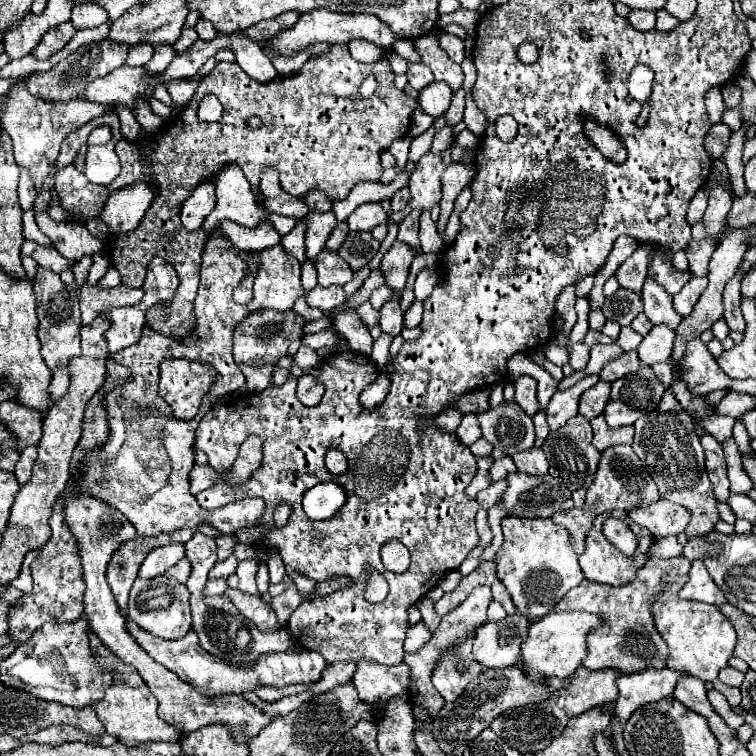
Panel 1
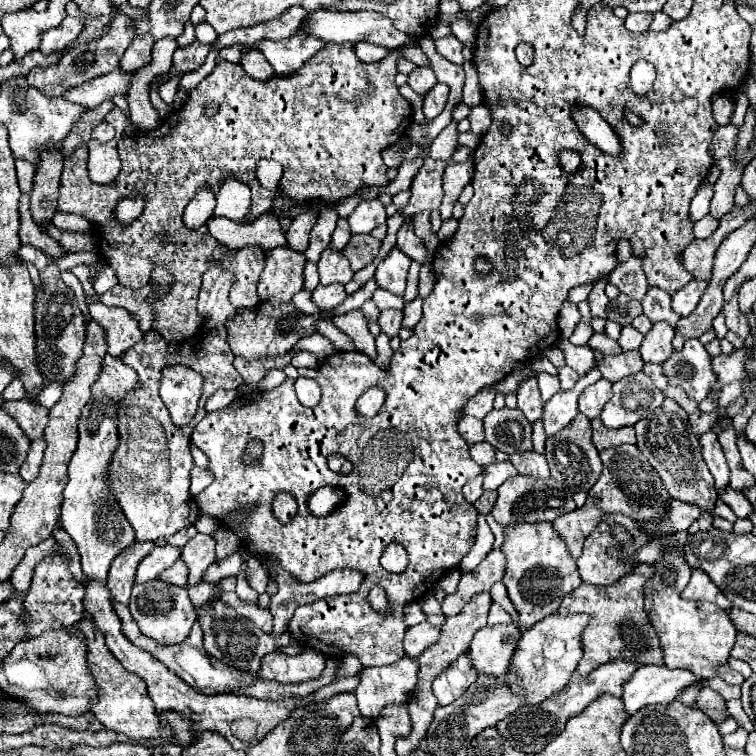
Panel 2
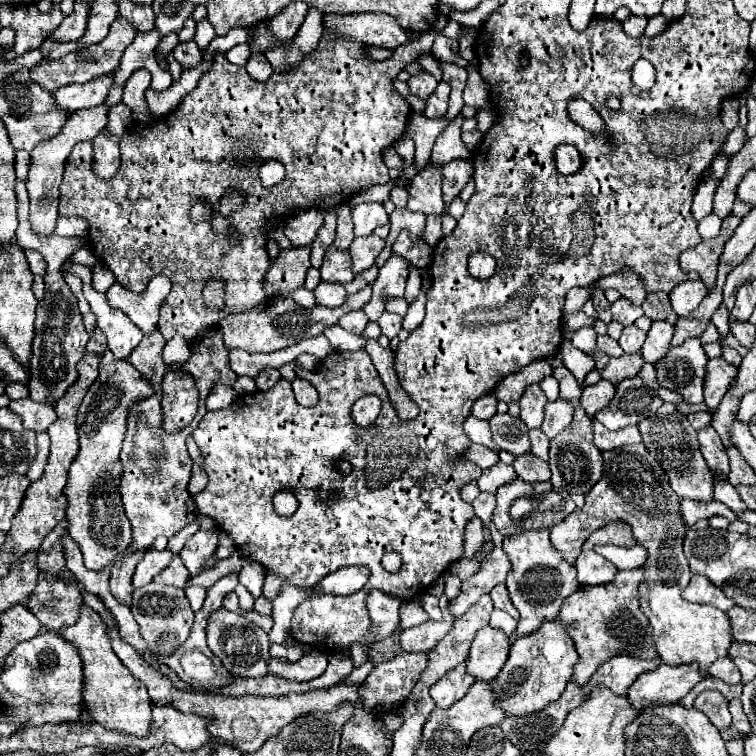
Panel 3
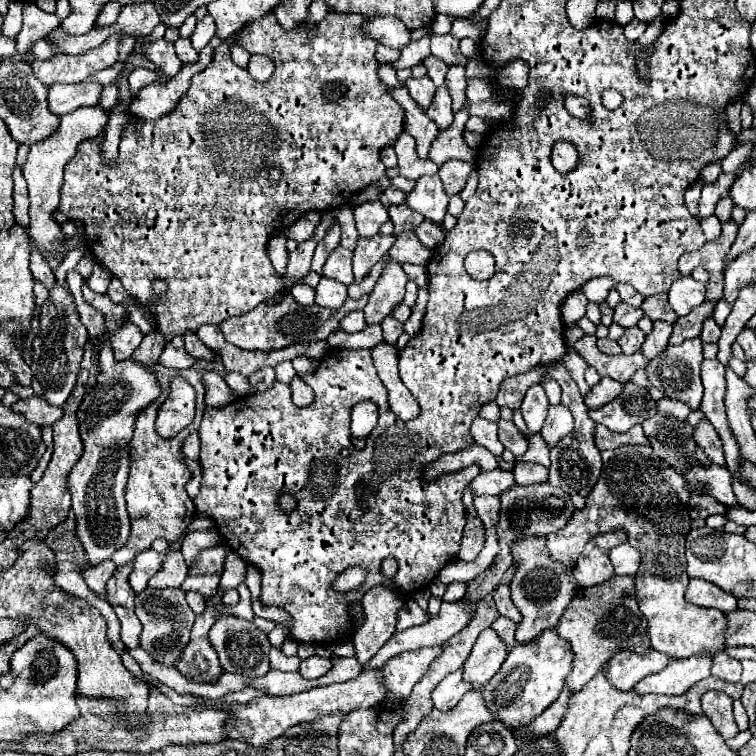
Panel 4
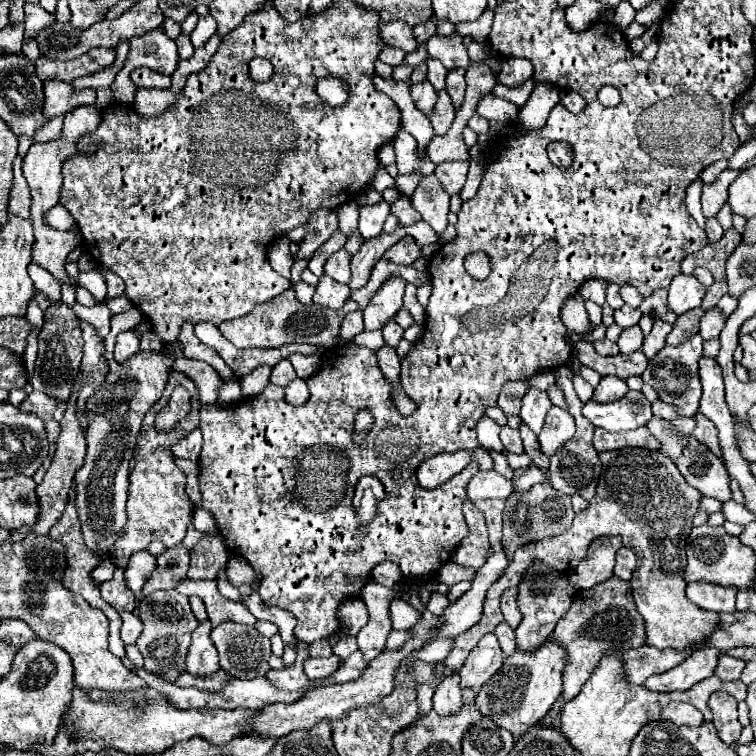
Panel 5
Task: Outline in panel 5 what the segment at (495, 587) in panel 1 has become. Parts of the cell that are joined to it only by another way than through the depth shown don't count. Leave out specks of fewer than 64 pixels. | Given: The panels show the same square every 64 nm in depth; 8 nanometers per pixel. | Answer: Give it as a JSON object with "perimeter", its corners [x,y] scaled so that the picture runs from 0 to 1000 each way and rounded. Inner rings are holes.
{"perimeter":[[[672,778],[664,788],[661,788],[661,804],[667,812],[667,820],[683,831],[688,825],[688,807],[683,802],[683,778]]]}

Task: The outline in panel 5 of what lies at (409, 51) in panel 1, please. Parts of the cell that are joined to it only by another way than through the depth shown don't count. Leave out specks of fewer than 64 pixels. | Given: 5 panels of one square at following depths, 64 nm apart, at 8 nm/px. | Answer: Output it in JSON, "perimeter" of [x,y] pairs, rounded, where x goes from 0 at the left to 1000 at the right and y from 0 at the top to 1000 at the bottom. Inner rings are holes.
{"perimeter":[[[566,77],[563,85],[566,85],[566,108],[569,108],[577,119],[585,119],[593,93],[587,90],[587,85],[582,85],[582,79],[574,79],[574,77]]]}

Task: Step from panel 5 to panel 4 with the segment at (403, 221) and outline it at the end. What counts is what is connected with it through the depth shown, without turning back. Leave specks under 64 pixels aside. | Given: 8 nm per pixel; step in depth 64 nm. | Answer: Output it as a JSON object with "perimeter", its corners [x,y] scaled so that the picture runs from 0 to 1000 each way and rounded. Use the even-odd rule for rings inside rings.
{"perimeter":[[[537,270],[516,272],[513,283],[516,291],[521,294],[521,312],[526,312],[534,304],[548,304],[550,299],[556,299],[561,294],[561,286],[556,286],[553,280],[542,278]]]}

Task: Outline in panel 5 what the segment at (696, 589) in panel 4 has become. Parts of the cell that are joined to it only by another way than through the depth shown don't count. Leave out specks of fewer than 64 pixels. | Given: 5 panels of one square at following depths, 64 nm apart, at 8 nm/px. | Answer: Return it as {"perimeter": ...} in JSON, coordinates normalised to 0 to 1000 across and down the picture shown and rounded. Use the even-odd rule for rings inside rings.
{"perimeter":[[[915,770],[907,778],[907,788],[913,796],[931,807],[944,810],[971,810],[974,799],[974,778],[958,778],[937,770]]]}

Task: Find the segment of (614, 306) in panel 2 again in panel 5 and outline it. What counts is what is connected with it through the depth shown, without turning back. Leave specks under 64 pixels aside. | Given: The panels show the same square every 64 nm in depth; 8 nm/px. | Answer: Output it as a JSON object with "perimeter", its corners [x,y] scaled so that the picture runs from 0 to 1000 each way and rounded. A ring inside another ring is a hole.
{"perimeter":[[[825,402],[823,407],[817,407],[817,410],[812,413],[812,423],[815,423],[815,429],[823,431],[823,434],[833,434],[833,431],[844,429],[847,421],[849,421],[849,413],[847,413],[844,407],[833,407],[831,402]]]}

